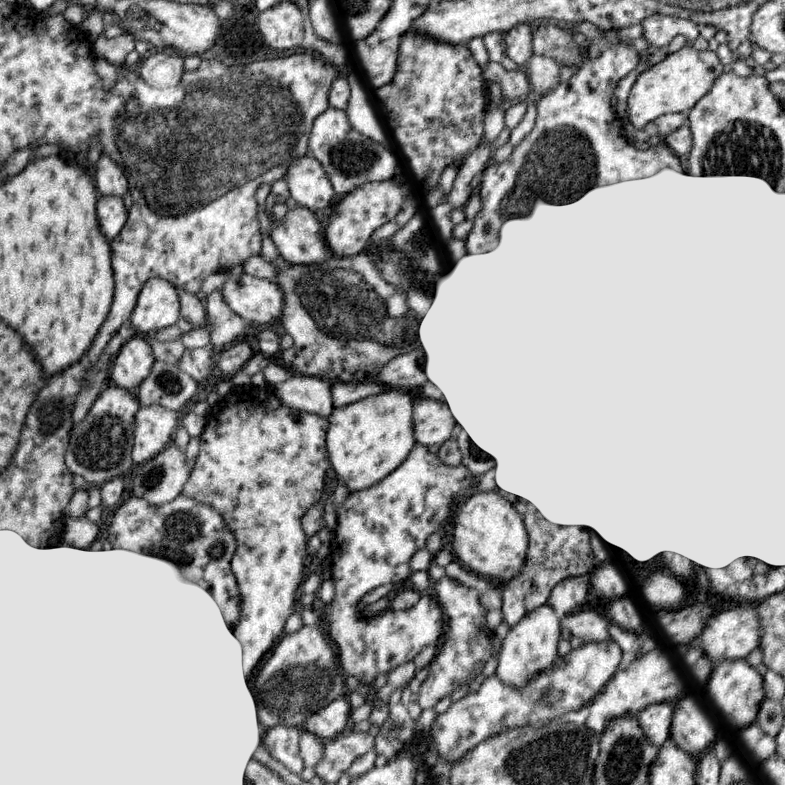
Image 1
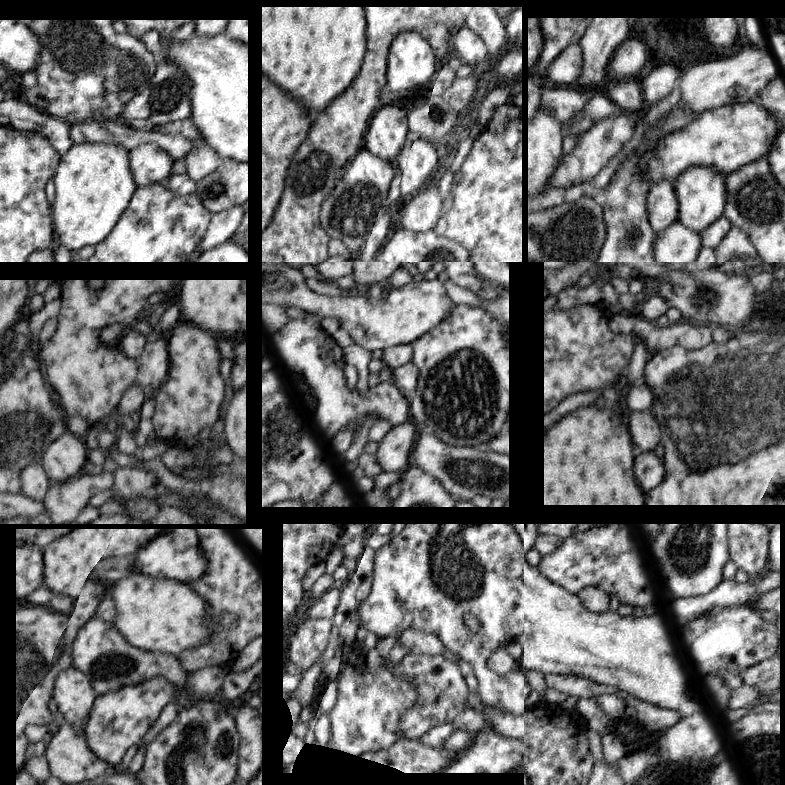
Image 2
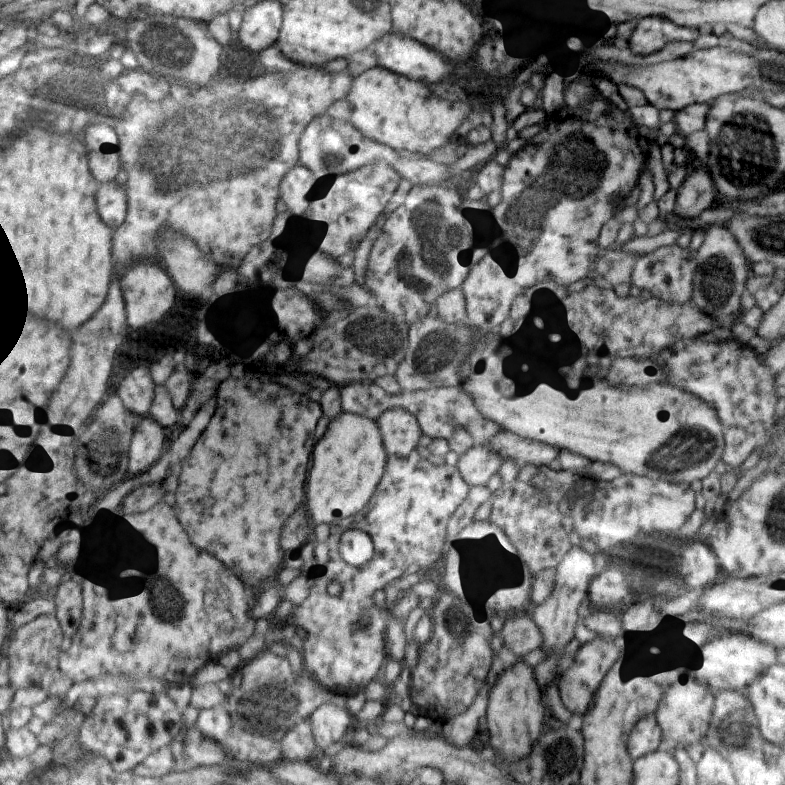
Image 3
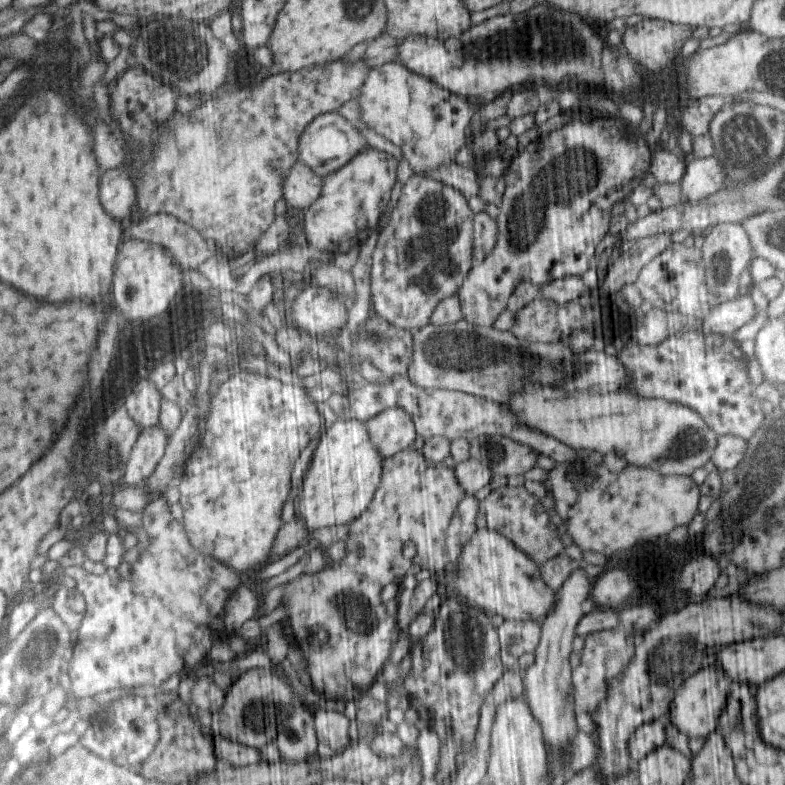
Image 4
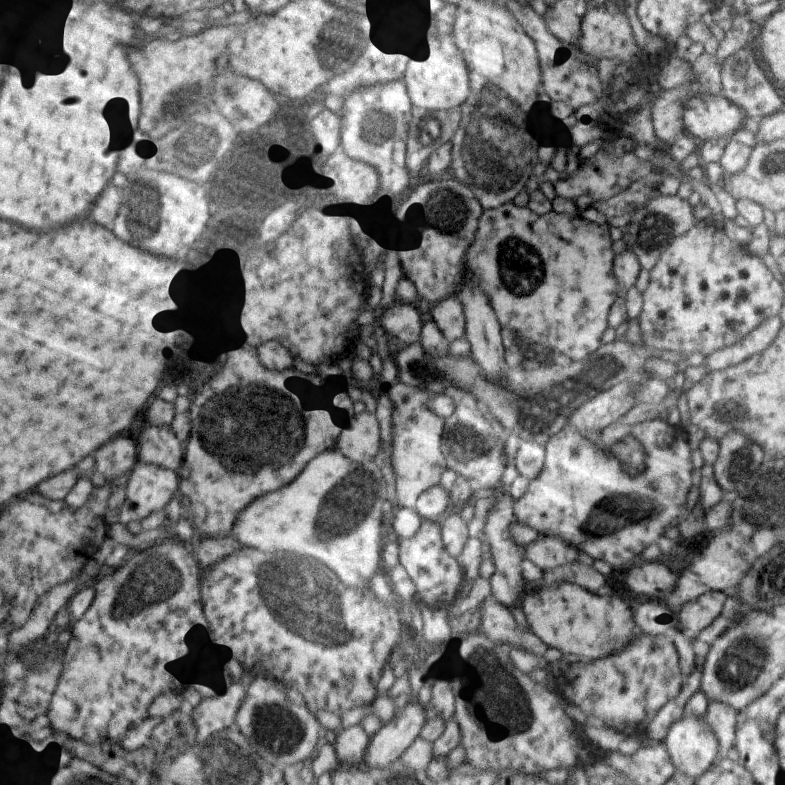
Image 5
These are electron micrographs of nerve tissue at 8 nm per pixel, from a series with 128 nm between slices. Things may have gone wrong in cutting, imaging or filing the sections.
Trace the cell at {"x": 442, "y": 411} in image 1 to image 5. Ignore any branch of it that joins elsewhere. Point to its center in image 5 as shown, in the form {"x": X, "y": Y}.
{"x": 360, "y": 440}

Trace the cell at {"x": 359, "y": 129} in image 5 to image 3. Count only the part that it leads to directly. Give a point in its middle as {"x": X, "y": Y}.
{"x": 345, "y": 207}

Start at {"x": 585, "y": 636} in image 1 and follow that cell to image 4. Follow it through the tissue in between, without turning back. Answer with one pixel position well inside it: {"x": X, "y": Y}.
{"x": 518, "y": 638}

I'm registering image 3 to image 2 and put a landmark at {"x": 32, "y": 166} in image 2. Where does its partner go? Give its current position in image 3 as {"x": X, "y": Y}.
{"x": 292, "y": 430}

